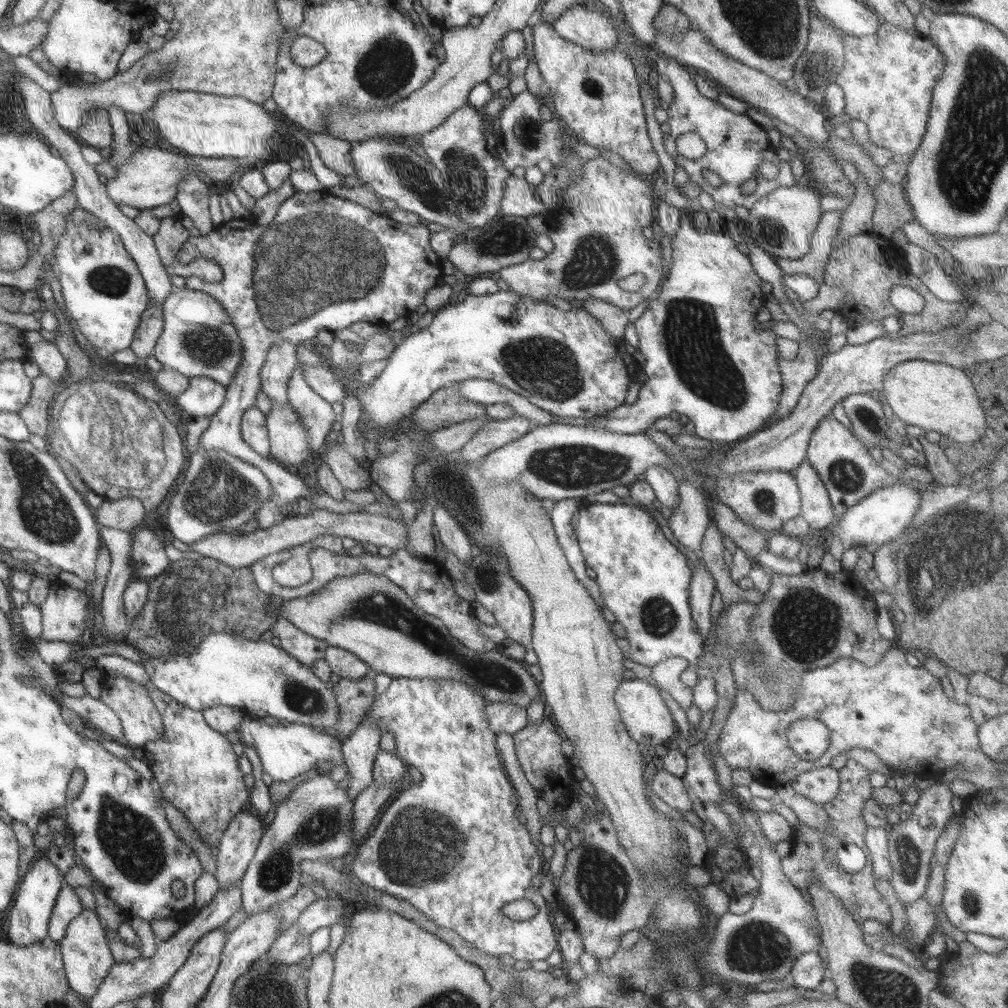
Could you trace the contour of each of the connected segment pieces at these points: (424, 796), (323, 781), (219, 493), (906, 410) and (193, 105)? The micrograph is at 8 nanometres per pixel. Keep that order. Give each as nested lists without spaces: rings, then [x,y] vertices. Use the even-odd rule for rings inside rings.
[[[396,678],[390,682],[388,690],[385,694],[380,694],[378,698],[375,698],[376,702],[369,709],[371,718],[375,724],[379,726],[381,734],[386,732],[393,734],[394,742],[396,743],[395,755],[404,761],[404,764],[414,766],[418,768],[422,773],[423,780],[414,783],[408,789],[401,789],[400,795],[397,800],[394,800],[388,809],[382,814],[380,820],[378,820],[378,826],[374,830],[374,834],[366,840],[366,842],[359,844],[358,855],[354,862],[352,862],[352,872],[356,875],[364,885],[368,885],[376,890],[381,890],[400,898],[403,901],[409,902],[416,909],[422,911],[430,920],[433,920],[438,926],[453,930],[456,934],[459,934],[466,942],[474,945],[478,950],[483,951],[484,954],[490,957],[499,958],[504,954],[509,954],[517,960],[526,960],[528,962],[534,962],[534,960],[546,960],[557,947],[557,933],[558,930],[553,924],[552,916],[550,914],[550,906],[544,900],[544,897],[540,894],[539,889],[534,889],[532,886],[532,878],[540,873],[545,868],[545,862],[541,855],[541,848],[536,848],[532,844],[530,834],[526,829],[526,824],[522,825],[518,821],[518,818],[514,818],[514,812],[518,808],[519,801],[516,790],[505,770],[503,761],[498,759],[499,750],[496,749],[496,735],[490,728],[486,714],[484,714],[484,708],[487,706],[486,700],[482,698],[482,694],[478,694],[477,690],[474,690],[466,683],[445,680],[439,681],[438,679],[413,679],[413,678]],[[522,898],[530,899],[536,908],[538,913],[531,919],[526,921],[512,921],[512,919],[504,917],[500,909],[514,900],[522,900]]]
[[[319,773],[316,777],[304,781],[292,791],[290,797],[284,799],[275,810],[275,818],[267,830],[263,831],[260,845],[257,847],[254,858],[247,866],[246,872],[241,878],[242,908],[247,916],[259,913],[271,904],[277,904],[281,900],[290,900],[302,885],[301,860],[340,859],[346,855],[355,844],[351,838],[351,812],[354,800],[349,800],[347,787],[342,789],[338,782],[332,781],[325,773]]]
[[[199,448],[190,457],[182,484],[170,498],[165,520],[174,538],[192,544],[214,533],[223,532],[225,528],[233,531],[249,526],[256,511],[270,495],[271,484],[259,468],[223,450]]]
[[[914,360],[901,362],[895,366],[882,383],[883,402],[886,402],[906,425],[919,426],[924,431],[934,430],[942,436],[949,436],[955,440],[959,448],[963,445],[972,446],[976,441],[987,436],[989,430],[984,419],[984,410],[980,405],[980,398],[976,395],[974,384],[972,384],[968,374],[963,370],[954,368],[949,364],[940,362],[928,362],[926,360]]]
[[[178,92],[162,94],[156,106],[146,113],[158,129],[160,139],[182,154],[208,158],[238,158],[240,160],[270,160],[269,140],[280,134],[278,122],[263,106],[239,97],[222,97],[204,92]]]

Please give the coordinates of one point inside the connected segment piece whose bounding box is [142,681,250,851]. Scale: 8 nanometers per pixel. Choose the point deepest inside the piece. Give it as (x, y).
(197, 769)

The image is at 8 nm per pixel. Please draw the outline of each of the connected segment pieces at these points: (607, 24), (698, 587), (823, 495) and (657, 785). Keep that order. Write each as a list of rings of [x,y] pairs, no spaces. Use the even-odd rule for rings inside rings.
[[[573,6],[554,20],[551,26],[568,42],[593,52],[611,50],[620,44],[615,24],[594,6]]]
[[[704,564],[693,567],[695,567],[695,570],[692,571],[690,582],[690,609],[692,609],[692,621],[696,623],[702,639],[705,640],[712,623],[710,609],[716,590],[715,578]]]
[[[809,462],[794,468],[794,476],[800,491],[800,515],[811,528],[821,530],[834,522],[835,512],[825,484]]]
[[[666,769],[656,772],[653,776],[651,788],[666,804],[669,804],[676,811],[693,811],[691,798],[684,788],[683,780],[670,774]]]

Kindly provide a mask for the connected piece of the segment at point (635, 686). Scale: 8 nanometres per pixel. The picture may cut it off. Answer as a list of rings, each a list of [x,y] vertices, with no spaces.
[[[624,679],[616,689],[614,702],[626,725],[627,731],[636,742],[643,742],[650,749],[676,739],[678,728],[672,712],[668,710],[657,687],[645,679]]]

